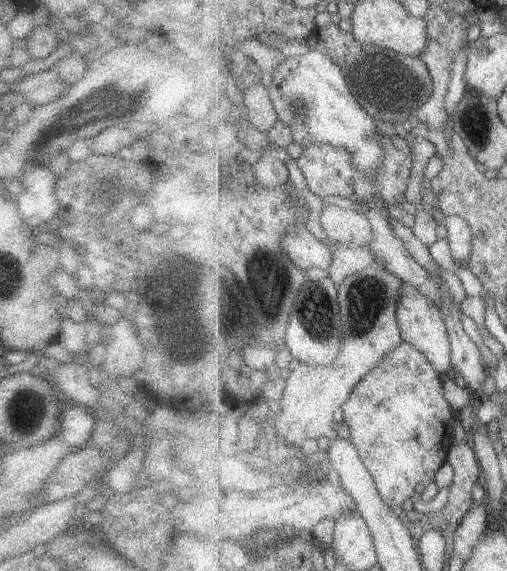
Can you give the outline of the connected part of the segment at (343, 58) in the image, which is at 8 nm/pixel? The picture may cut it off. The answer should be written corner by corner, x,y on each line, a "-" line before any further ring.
339,25
324,26
317,29
306,39
309,50
317,50
328,55
340,70
345,74
352,94
357,98
361,107
372,117
380,118
386,122
406,121
410,115
416,116
418,109
426,104
433,96
433,77
428,67
420,61
418,56
404,56
389,50
364,44
357,41
351,32
343,31

